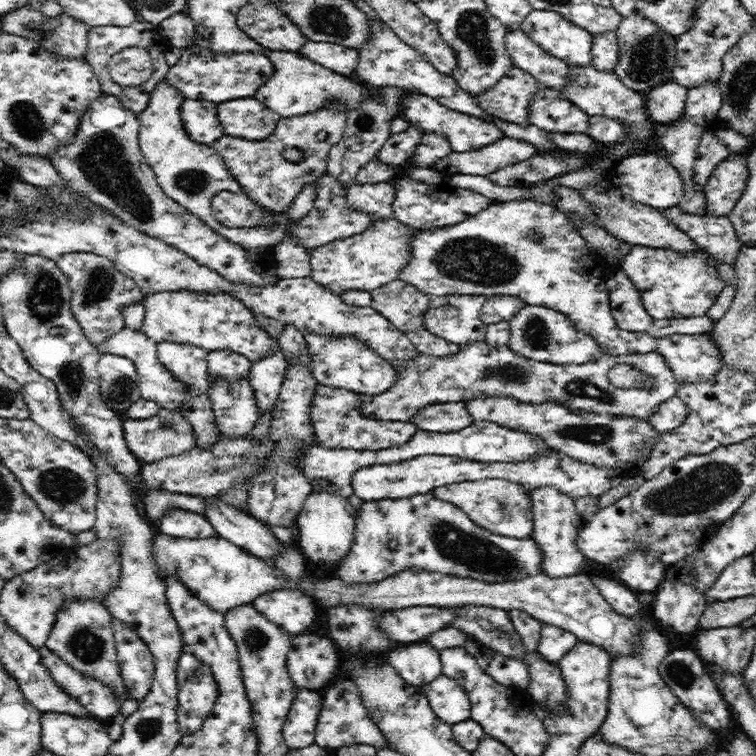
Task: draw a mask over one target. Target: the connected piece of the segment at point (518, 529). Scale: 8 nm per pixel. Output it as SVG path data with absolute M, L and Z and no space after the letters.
M482 477L478 480L462 480L442 484L433 490L442 500L449 500L486 531L494 535L527 538L533 533L533 511L529 510L531 499L522 494L522 487L504 478Z

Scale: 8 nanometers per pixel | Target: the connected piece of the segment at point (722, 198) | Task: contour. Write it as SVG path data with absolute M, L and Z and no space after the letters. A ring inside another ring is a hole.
M747 151L730 152L723 157L702 186L711 214L729 215L741 199L749 178Z

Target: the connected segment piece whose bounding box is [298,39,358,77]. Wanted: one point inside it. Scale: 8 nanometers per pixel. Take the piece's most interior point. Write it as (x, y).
(338, 57)

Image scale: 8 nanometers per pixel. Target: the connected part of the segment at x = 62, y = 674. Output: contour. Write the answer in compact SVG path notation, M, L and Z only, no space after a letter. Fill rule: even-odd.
M47 646L38 651L41 663L46 667L46 670L50 673L58 688L70 696L70 698L78 701L86 709L86 712L106 720L109 720L118 713L118 699L114 699L110 688L72 668L65 660L60 658L59 654L51 651Z

